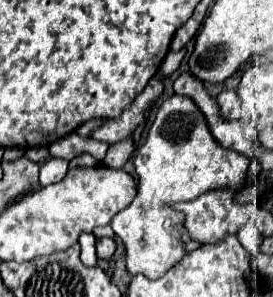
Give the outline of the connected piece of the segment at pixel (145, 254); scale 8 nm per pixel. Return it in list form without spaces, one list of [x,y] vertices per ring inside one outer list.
[[[173,96],[159,106],[133,164],[137,172],[137,196],[111,220],[111,228],[125,244],[127,272],[131,276],[143,274],[147,278],[159,278],[187,254],[179,240],[185,230],[183,214],[175,212],[171,204],[193,200],[201,192],[215,188],[243,188],[249,158],[235,150],[221,148],[211,136],[203,114],[195,108],[193,100],[187,96]]]

